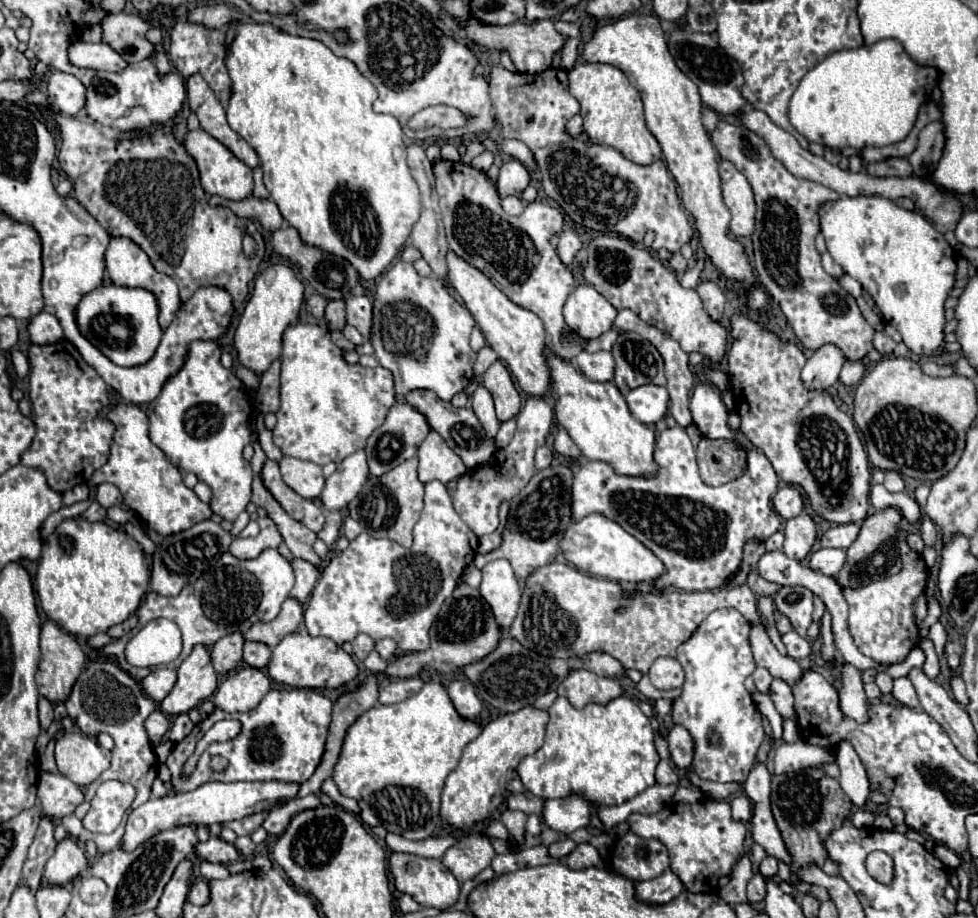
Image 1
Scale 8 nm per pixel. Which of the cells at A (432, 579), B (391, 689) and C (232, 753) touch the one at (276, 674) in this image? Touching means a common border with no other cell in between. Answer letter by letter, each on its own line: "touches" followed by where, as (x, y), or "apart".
A: touches (323, 636)
B: apart
C: touches (310, 688)

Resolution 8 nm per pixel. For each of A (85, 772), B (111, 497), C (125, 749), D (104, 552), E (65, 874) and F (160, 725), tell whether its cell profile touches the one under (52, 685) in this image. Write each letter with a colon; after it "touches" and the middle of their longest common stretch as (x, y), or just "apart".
A: apart
B: apart
C: touches (75, 681)
D: touches (61, 627)
E: apart
F: apart

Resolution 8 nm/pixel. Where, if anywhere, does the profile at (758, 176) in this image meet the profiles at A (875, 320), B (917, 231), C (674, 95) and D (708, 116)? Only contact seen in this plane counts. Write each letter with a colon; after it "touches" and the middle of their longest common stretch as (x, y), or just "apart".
A: touches (863, 316)
B: touches (818, 210)
C: touches (762, 284)
D: touches (716, 125)

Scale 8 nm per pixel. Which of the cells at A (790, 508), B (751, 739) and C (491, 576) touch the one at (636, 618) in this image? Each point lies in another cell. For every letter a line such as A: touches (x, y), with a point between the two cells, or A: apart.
A: apart
B: touches (705, 618)
C: touches (513, 619)

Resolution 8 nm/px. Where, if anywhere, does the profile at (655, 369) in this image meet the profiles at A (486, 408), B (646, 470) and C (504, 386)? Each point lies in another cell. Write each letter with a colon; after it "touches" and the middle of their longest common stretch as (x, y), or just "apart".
A: apart
B: touches (618, 388)
C: apart

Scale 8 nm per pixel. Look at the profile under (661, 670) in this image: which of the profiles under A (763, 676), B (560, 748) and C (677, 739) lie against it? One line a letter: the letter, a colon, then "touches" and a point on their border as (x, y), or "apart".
A: apart
B: apart
C: apart

